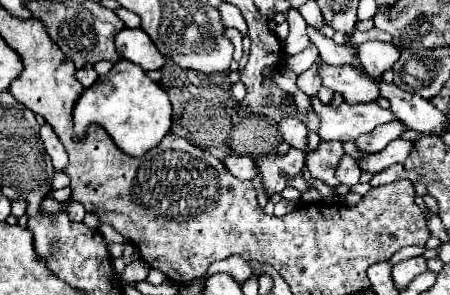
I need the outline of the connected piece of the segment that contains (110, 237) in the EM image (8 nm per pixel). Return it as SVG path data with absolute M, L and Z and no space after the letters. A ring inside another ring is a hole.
M101 223L99 227L99 232L103 235L107 244L121 243L125 242L122 235L117 233L109 224Z

